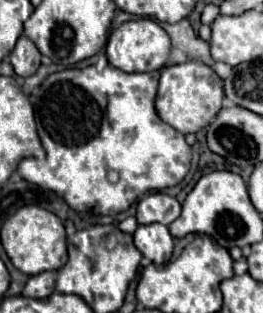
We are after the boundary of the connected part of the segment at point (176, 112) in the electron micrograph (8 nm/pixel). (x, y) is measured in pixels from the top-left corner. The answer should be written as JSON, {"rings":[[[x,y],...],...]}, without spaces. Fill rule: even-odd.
{"rings":[[[190,59],[190,61],[162,69],[154,107],[158,111],[158,117],[164,123],[168,123],[170,127],[186,135],[186,133],[196,133],[204,129],[222,109],[222,99],[224,99],[222,79],[216,75],[216,71],[202,61]]]}

